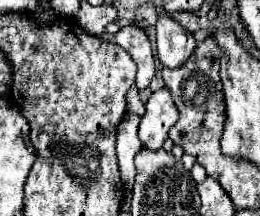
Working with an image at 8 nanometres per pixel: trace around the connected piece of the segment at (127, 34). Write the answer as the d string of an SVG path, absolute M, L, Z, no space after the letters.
M130 23L130 25L124 25L118 35L110 37L108 33L102 33L100 39L118 43L132 55L132 59L138 67L138 73L136 73L136 87L138 89L144 89L150 85L150 79L154 77L154 57L152 57L152 45L150 45L142 27Z

